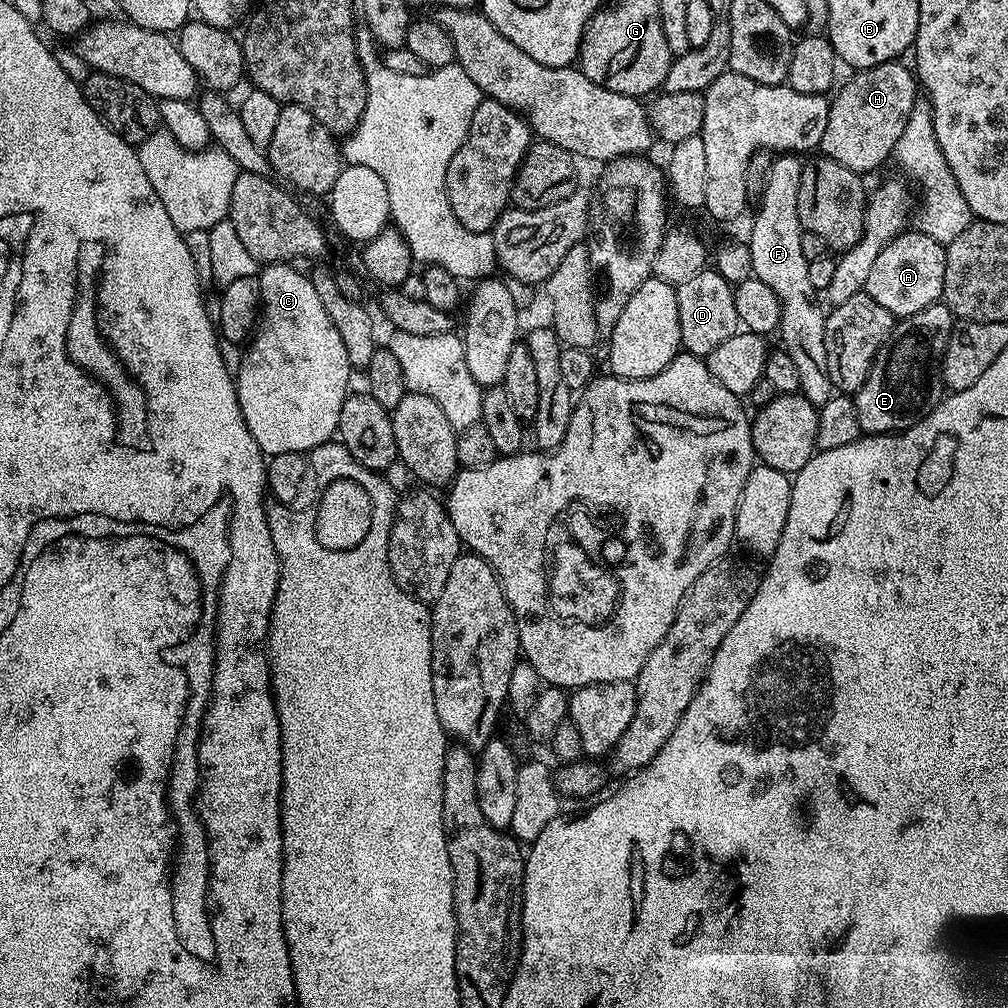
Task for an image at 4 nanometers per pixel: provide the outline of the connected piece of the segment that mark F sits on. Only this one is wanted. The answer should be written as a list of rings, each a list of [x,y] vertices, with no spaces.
[[[780,154],[773,159],[766,186],[761,194],[752,233],[746,243],[752,259],[752,276],[766,283],[780,303],[778,335],[782,351],[790,354],[798,370],[799,395],[814,405],[826,403],[834,394],[830,366],[826,358],[825,309],[816,305],[817,293],[810,286],[810,270],[806,254],[802,254],[800,219],[798,218],[798,186],[804,165],[796,154]]]

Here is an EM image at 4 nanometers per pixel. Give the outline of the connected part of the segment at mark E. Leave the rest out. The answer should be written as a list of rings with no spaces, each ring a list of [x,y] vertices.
[[[942,302],[926,306],[926,310],[918,310],[918,314],[905,316],[893,327],[888,335],[888,341],[880,348],[874,358],[870,374],[866,382],[854,394],[858,422],[861,433],[869,436],[886,436],[905,432],[914,426],[922,417],[927,416],[930,409],[939,404],[944,388],[944,351],[950,342],[950,334],[954,327],[954,317],[950,309]]]

